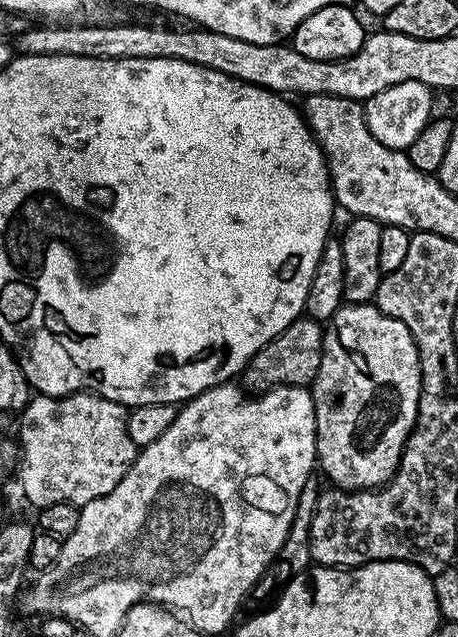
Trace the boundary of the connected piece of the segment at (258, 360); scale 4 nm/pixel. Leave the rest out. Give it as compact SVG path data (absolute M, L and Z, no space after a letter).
M300 316L285 328L269 344L262 346L241 371L241 386L247 392L262 392L272 390L275 386L306 386L314 382L317 372L321 368L323 355L324 327L314 318Z

